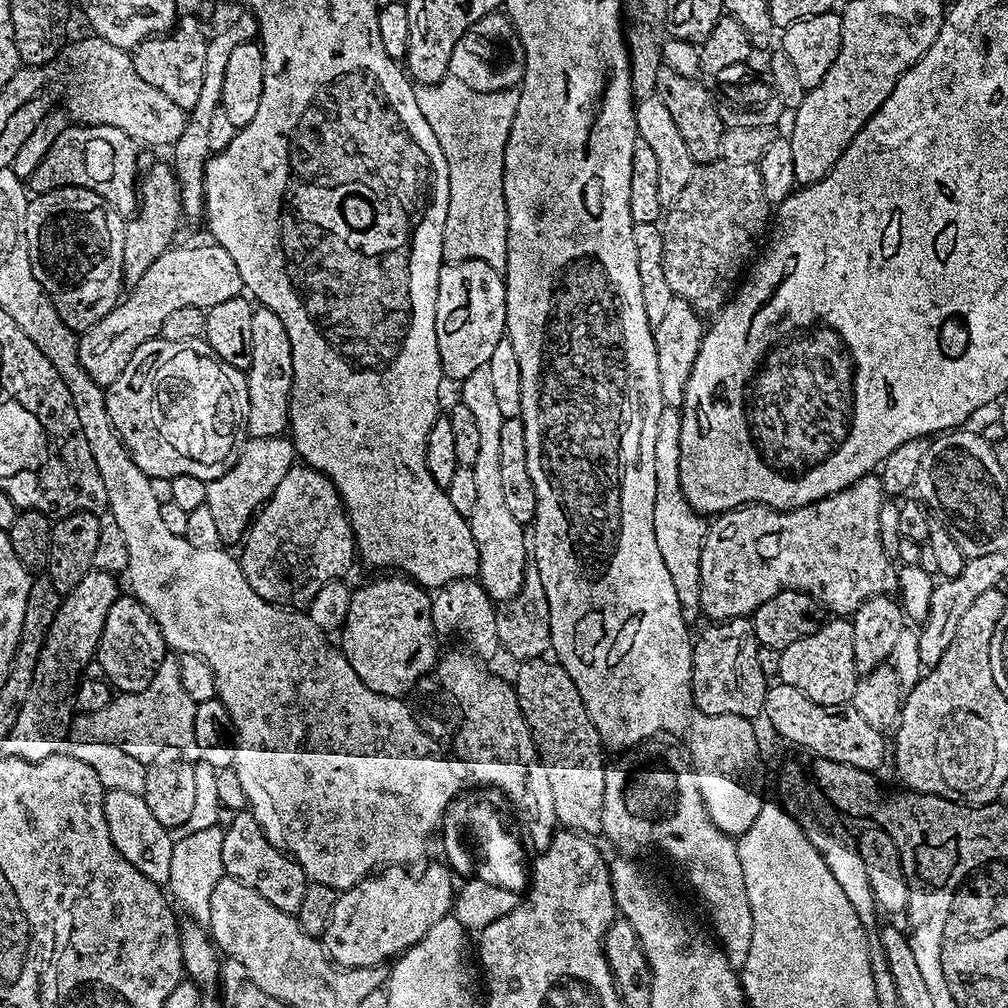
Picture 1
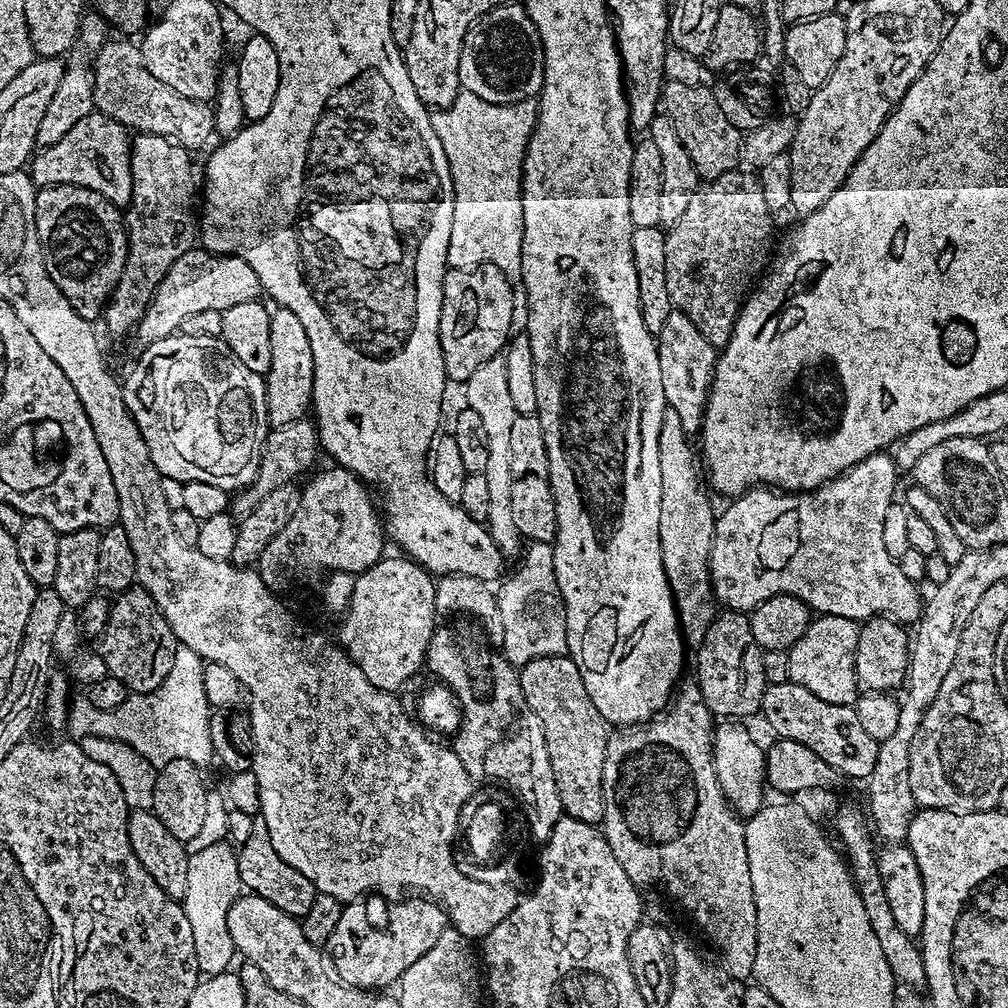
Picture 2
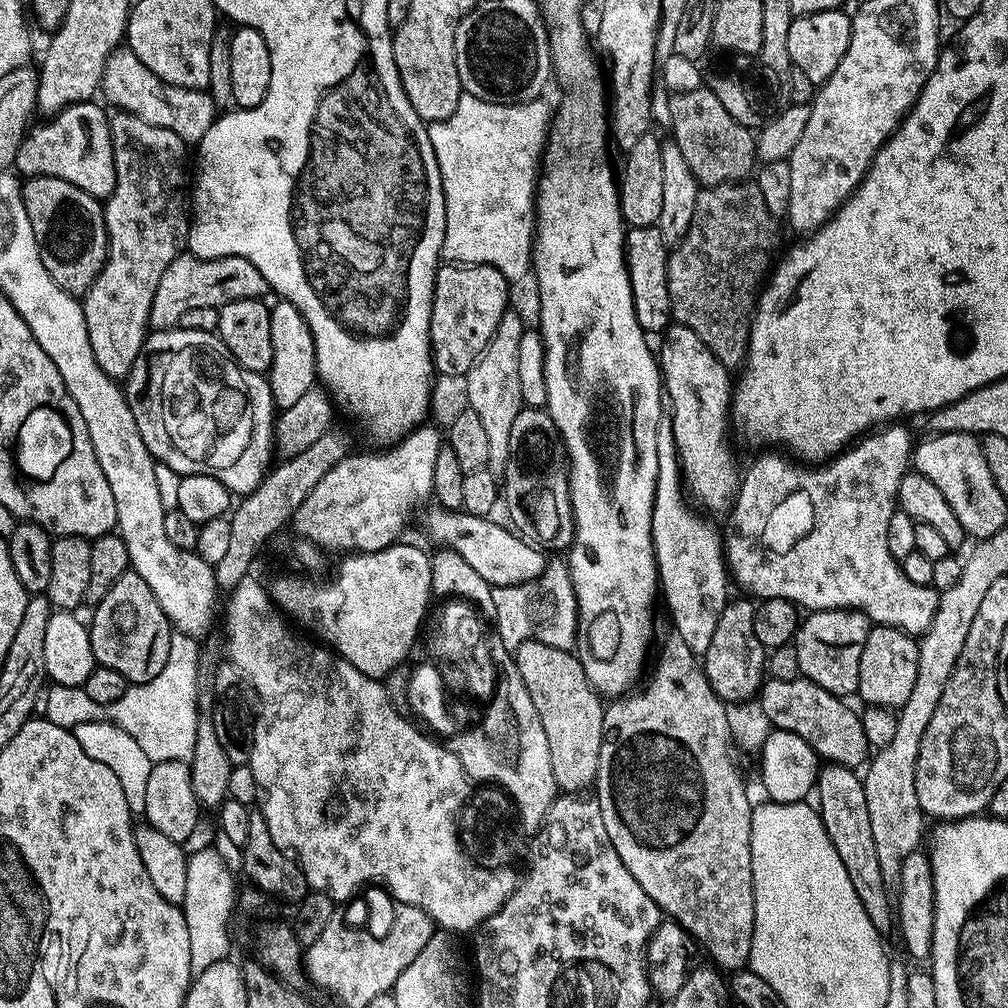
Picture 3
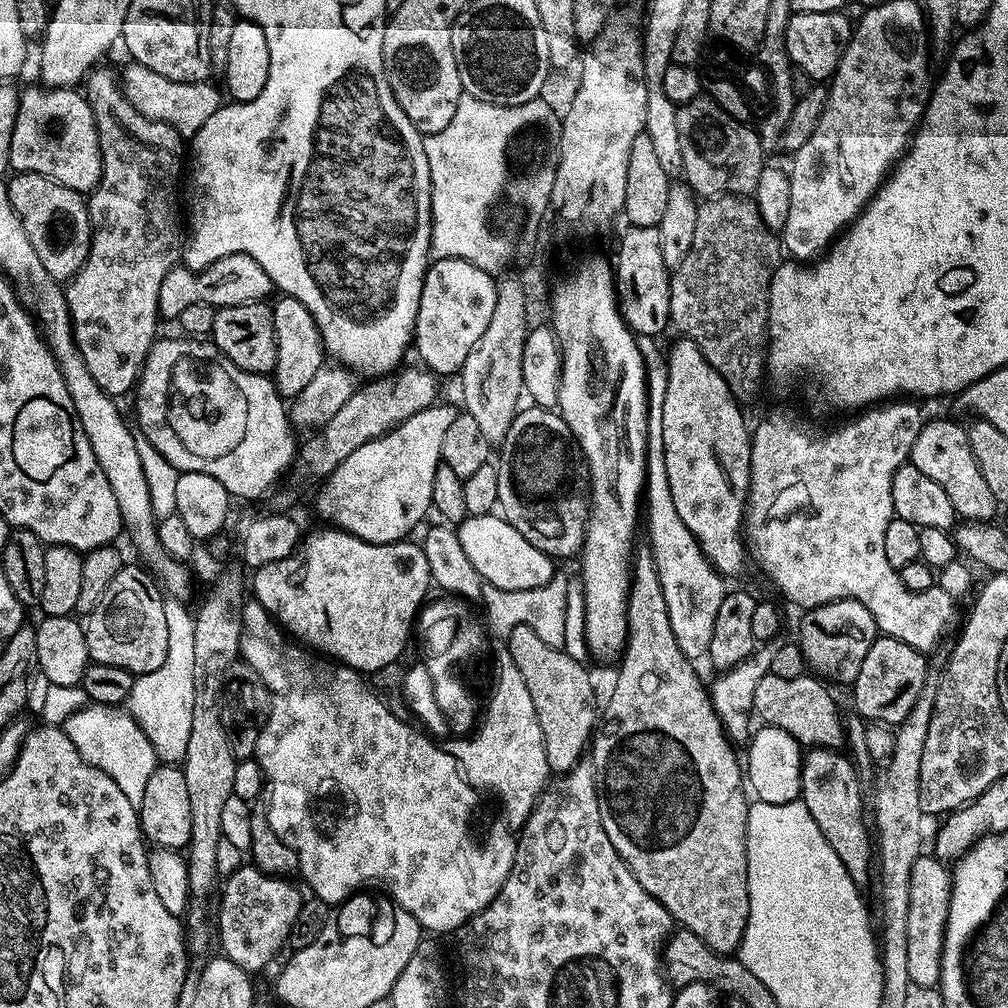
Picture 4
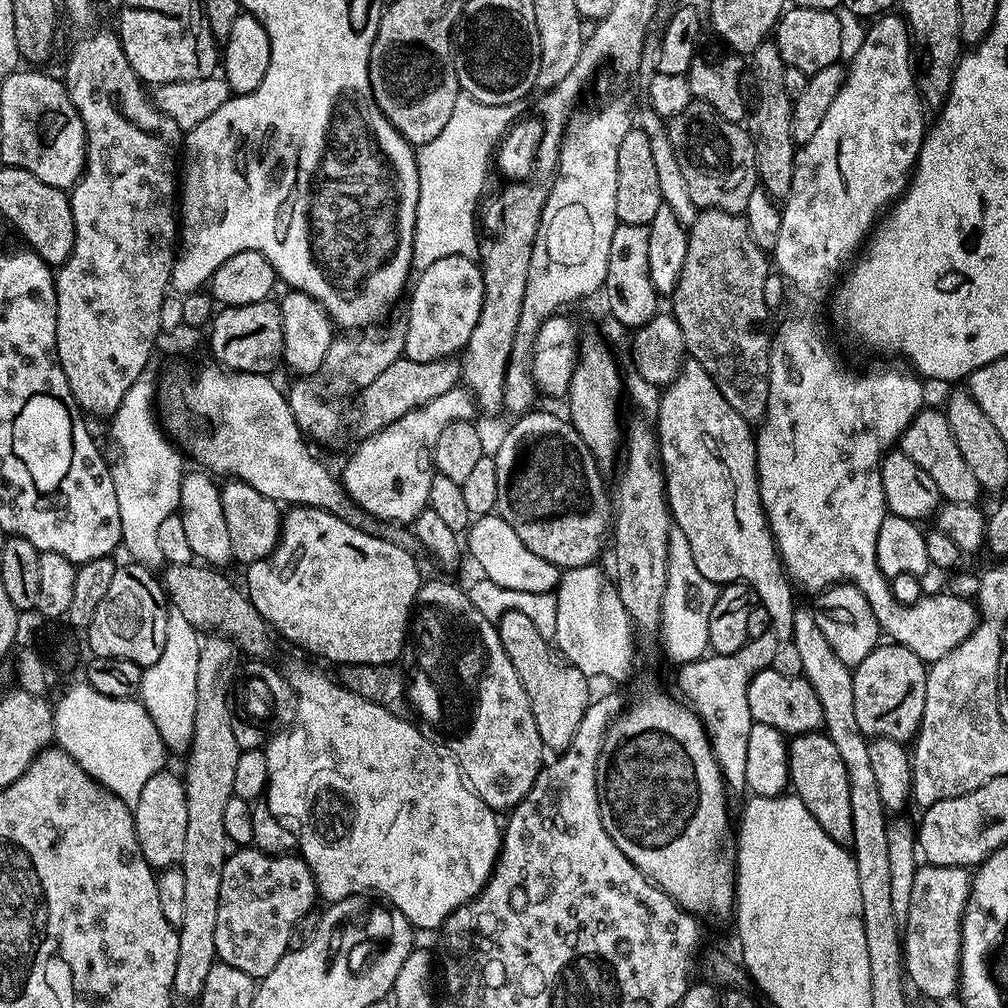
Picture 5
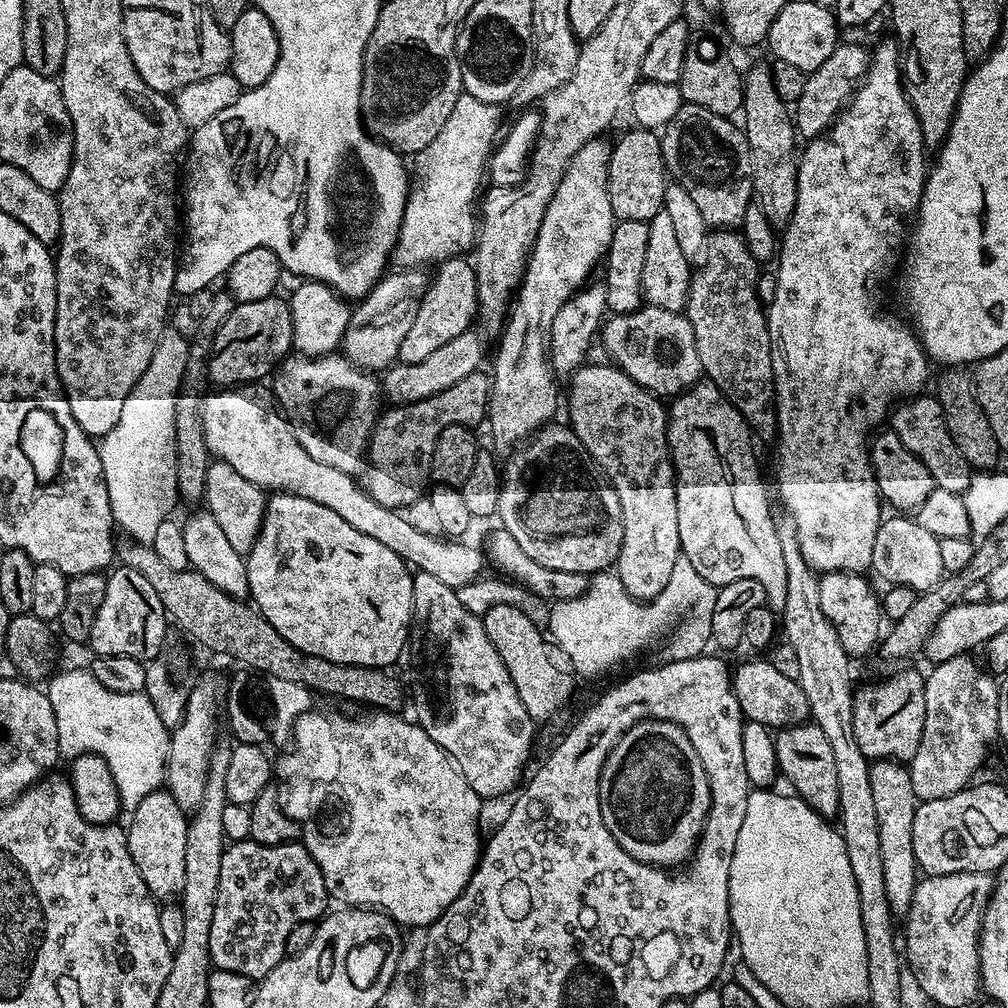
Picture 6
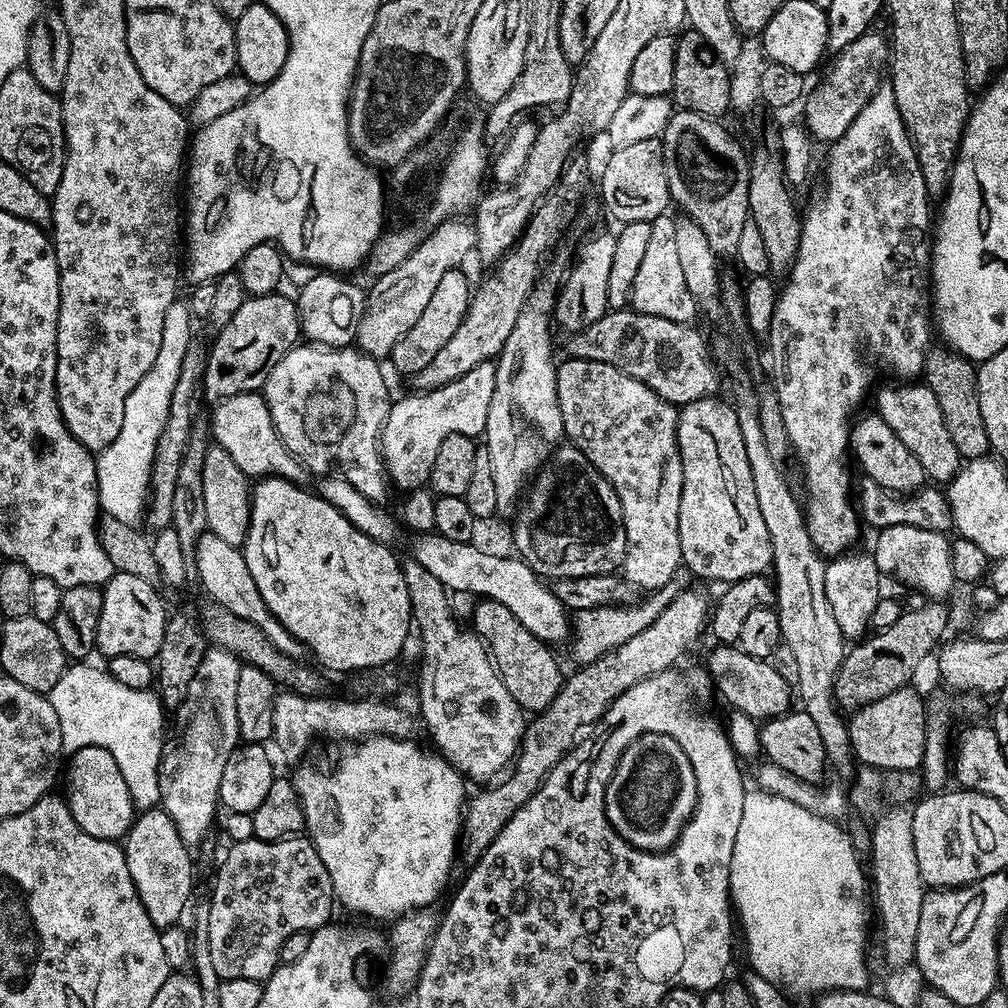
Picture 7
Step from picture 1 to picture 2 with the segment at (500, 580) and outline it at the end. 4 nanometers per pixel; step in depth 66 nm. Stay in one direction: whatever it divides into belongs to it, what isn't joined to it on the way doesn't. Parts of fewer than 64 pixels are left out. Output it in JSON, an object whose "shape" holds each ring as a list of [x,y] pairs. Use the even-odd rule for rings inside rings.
{"shape":[[[499,354],[482,362],[482,366],[478,366],[478,370],[474,370],[474,374],[470,374],[470,378],[463,381],[462,388],[465,398],[468,399],[465,400],[467,408],[478,413],[478,419],[486,430],[488,453],[483,474],[487,492],[490,494],[486,527],[494,546],[500,548],[501,557],[508,558],[516,551],[521,551],[522,537],[518,526],[514,526],[514,514],[510,514],[510,426],[514,426],[516,411],[510,399],[510,390],[506,387],[503,355]]]}

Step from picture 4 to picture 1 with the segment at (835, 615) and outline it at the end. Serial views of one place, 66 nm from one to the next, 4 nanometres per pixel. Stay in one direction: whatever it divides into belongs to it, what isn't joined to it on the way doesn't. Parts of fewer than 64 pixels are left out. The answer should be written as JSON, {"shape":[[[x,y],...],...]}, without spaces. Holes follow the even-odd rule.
{"shape":[[[832,618],[829,624],[821,623],[814,634],[806,634],[806,638],[790,642],[790,646],[781,648],[780,652],[779,683],[794,686],[794,690],[802,690],[806,698],[826,706],[844,706],[851,701],[858,683],[851,619]]]}

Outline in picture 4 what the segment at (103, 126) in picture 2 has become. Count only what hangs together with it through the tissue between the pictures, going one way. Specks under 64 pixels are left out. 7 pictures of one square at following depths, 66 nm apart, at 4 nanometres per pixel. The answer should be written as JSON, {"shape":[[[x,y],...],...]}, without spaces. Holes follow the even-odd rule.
{"shape":[[[39,87],[20,92],[18,114],[10,134],[8,167],[13,173],[42,174],[75,192],[91,193],[102,174],[102,154],[96,119],[87,95],[75,87]]]}

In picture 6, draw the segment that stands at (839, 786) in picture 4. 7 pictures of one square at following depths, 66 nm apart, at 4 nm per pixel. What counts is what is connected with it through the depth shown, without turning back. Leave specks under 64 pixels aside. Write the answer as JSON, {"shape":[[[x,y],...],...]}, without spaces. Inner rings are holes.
{"shape":[[[805,722],[779,729],[774,736],[774,752],[779,775],[788,779],[788,784],[792,787],[789,789],[807,802],[818,815],[825,818],[835,817],[840,810],[838,769],[830,742],[818,725]]]}

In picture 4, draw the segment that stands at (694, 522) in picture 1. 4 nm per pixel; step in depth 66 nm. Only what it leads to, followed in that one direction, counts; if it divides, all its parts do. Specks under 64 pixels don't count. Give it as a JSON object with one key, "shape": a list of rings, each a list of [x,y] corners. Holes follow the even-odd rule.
{"shape":[[[652,394],[648,397],[648,470],[646,473],[646,518],[648,514],[648,534],[652,545],[650,551],[658,578],[662,582],[662,594],[666,594],[666,610],[670,610],[670,626],[674,626],[674,638],[678,638],[678,646],[682,654],[696,662],[707,657],[710,637],[714,635],[714,618],[718,618],[718,609],[722,606],[722,598],[726,594],[725,577],[713,568],[706,554],[701,550],[699,542],[686,530],[686,522],[678,518],[678,510],[674,506],[674,498],[670,494],[670,481],[666,479],[666,454],[662,446],[662,402],[663,395]]]}

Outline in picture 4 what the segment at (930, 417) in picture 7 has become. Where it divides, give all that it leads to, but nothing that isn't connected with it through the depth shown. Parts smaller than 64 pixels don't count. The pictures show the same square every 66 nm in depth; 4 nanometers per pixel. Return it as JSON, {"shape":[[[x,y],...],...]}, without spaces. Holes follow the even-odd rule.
{"shape":[[[929,419],[914,438],[910,463],[918,466],[922,474],[930,474],[942,490],[946,490],[946,498],[950,498],[950,506],[954,506],[957,517],[964,520],[991,521],[998,508],[998,501],[982,479],[982,470],[978,470],[978,462],[974,462],[974,454],[970,450],[970,442],[965,425],[955,424],[952,420]]]}

